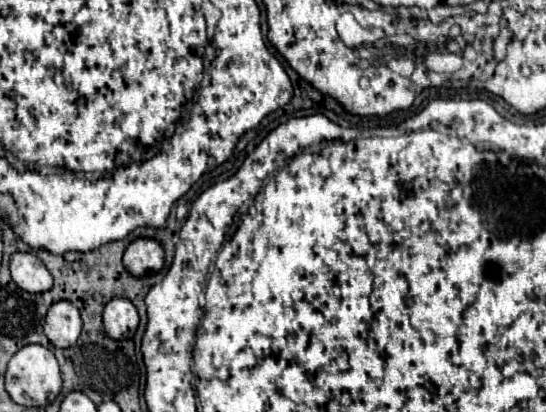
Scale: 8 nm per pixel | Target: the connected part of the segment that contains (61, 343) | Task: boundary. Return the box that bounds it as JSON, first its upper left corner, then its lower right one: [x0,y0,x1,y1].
[44,300,82,348]

